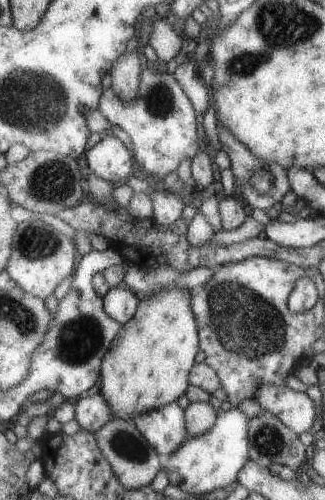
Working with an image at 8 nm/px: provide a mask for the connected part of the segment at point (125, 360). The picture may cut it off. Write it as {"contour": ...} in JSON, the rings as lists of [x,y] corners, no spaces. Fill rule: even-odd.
{"contour":[[[184,287],[174,288],[172,291],[156,292],[141,301],[135,318],[124,325],[119,337],[113,343],[108,356],[104,358],[102,370],[101,394],[112,406],[117,418],[128,416],[127,420],[135,420],[145,413],[163,408],[179,400],[188,393],[192,385],[192,370],[197,364],[197,356],[202,350],[200,345],[200,324],[193,310],[194,292]]]}

